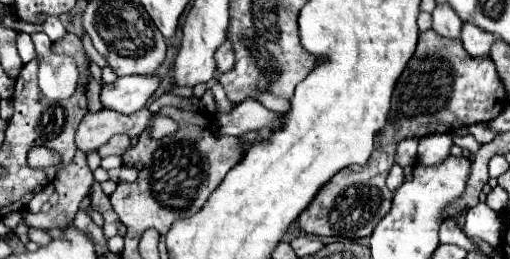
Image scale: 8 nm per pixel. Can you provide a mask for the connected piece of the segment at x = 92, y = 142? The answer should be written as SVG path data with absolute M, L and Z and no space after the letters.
M146 107L132 115L122 115L108 109L98 113L86 113L76 133L76 145L82 153L98 151L116 133L124 133L132 139L138 137L148 127L148 121L150 111Z

